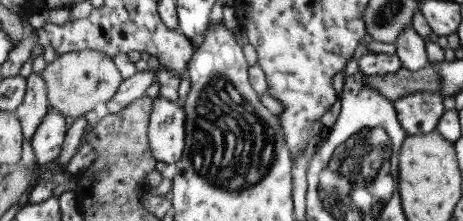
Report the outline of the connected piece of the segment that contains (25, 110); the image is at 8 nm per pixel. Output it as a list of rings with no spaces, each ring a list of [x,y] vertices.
[[[30,73],[26,77],[26,96],[24,102],[16,110],[16,116],[22,122],[24,140],[32,142],[34,134],[40,128],[48,111],[49,95],[46,92],[46,84],[41,75]]]

